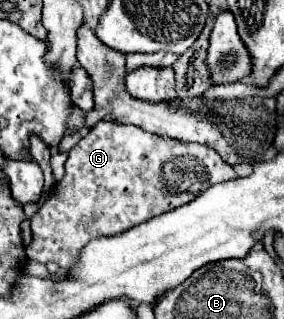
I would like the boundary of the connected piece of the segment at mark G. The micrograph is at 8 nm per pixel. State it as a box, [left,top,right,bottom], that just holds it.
[27,122,233,270]

